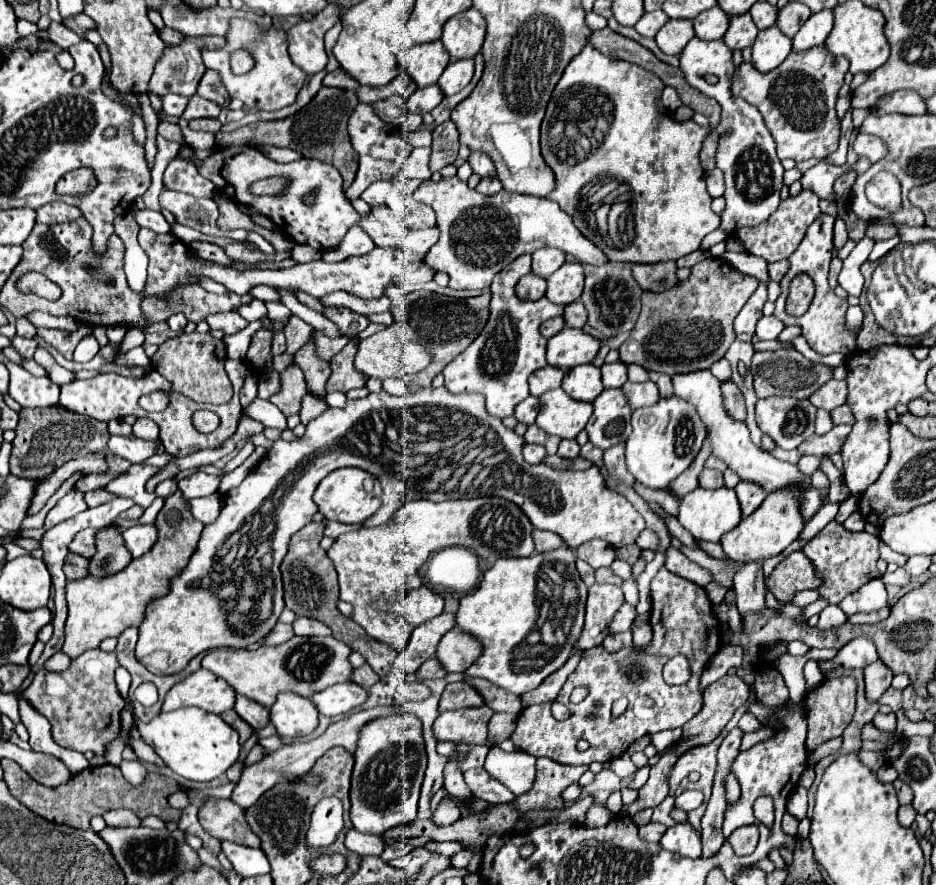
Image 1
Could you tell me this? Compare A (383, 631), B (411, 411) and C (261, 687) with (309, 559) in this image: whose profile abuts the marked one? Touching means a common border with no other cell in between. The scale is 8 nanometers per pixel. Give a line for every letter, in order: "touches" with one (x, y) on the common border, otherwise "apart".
A: touches (371, 636)
B: touches (283, 559)
C: touches (342, 641)

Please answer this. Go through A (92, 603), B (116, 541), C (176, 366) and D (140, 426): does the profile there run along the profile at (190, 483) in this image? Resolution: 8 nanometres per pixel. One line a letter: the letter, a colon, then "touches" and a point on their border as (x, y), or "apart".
A: touches (183, 495)
B: apart
C: apart
D: apart

